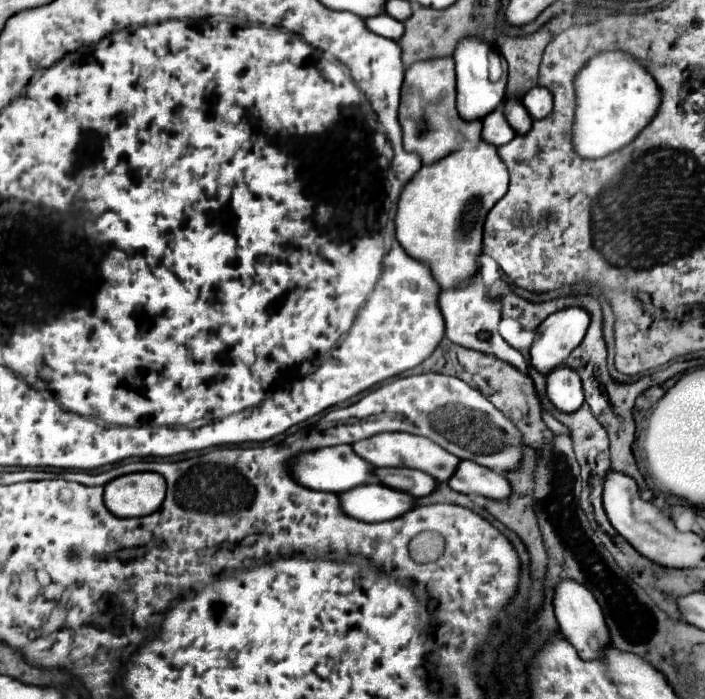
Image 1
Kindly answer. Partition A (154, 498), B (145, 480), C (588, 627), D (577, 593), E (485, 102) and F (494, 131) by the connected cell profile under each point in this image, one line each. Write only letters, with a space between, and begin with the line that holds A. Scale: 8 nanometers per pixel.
A B
C D
E
F

